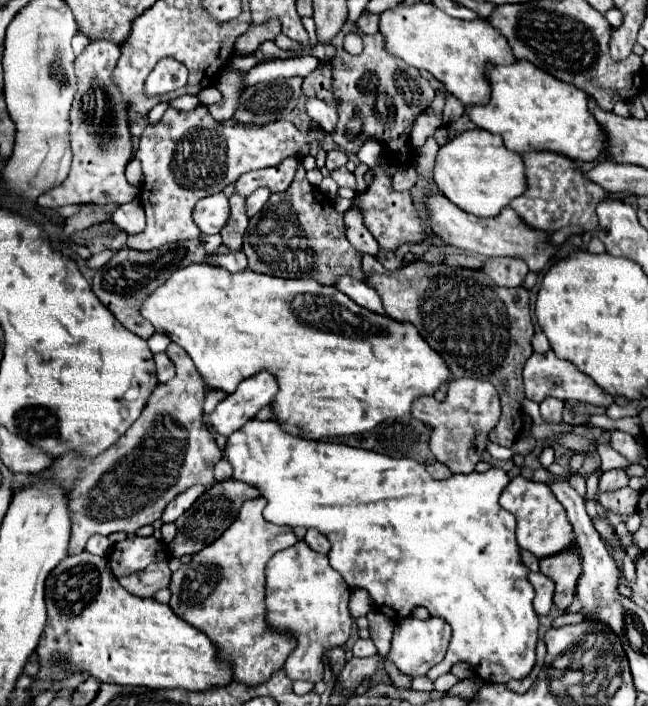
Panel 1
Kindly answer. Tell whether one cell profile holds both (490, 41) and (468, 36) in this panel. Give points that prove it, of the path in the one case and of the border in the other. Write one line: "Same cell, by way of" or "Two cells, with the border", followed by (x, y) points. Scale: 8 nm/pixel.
Same cell, by way of (479, 38)

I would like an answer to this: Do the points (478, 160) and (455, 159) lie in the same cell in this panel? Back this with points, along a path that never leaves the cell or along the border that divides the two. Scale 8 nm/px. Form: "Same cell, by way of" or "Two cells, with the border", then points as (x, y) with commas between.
Same cell, by way of (466, 152)

